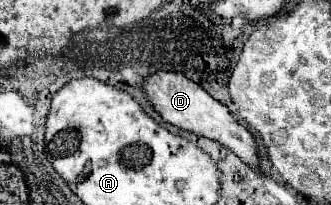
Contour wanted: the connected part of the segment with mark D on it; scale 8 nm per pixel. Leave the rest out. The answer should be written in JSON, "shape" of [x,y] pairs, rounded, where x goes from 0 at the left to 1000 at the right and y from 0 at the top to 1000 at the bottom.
{"shape":[[[474,351],[474,361],[462,361],[462,371],[450,371],[438,390],[432,439],[444,449],[444,478],[456,488],[468,537],[492,566],[492,585],[505,585],[511,605],[523,605],[535,624],[589,644],[601,663],[625,663],[637,683],[656,683],[662,702],[698,722],[734,790],[746,790],[752,810],[770,810],[776,829],[789,829],[776,693],[770,693],[764,654],[752,644],[752,624],[740,605],[728,605],[692,546],[692,527],[680,507],[668,507],[644,468],[631,468],[601,410],[589,410],[583,390],[559,380],[553,361]]]}

